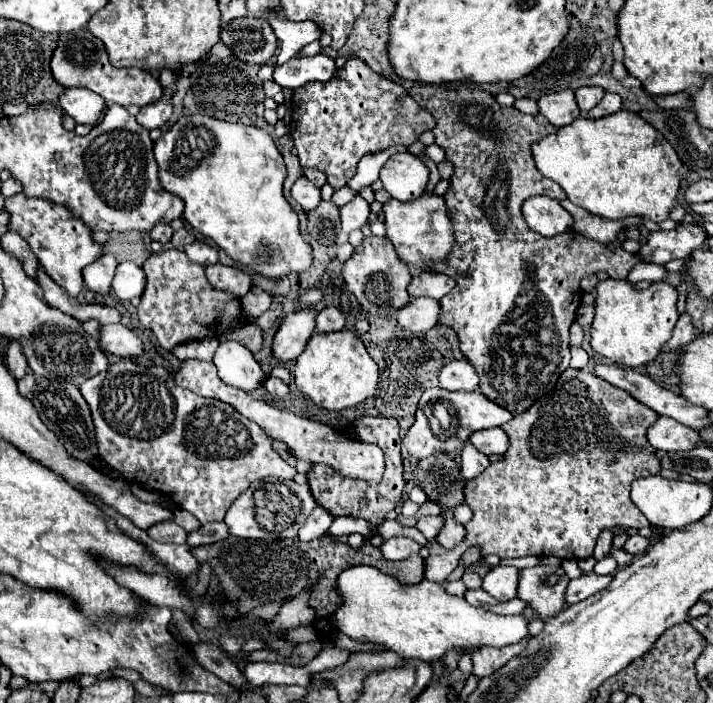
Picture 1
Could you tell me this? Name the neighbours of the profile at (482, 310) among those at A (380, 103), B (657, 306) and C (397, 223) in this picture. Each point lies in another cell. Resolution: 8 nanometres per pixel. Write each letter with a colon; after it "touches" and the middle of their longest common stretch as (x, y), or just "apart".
A: touches (422, 108)
B: touches (617, 279)
C: touches (452, 234)

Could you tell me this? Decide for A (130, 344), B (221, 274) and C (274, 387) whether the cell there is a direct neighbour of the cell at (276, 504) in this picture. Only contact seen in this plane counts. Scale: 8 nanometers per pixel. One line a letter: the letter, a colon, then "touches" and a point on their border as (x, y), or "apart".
A: apart
B: apart
C: apart

